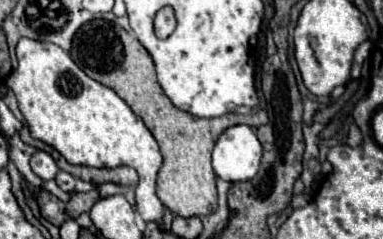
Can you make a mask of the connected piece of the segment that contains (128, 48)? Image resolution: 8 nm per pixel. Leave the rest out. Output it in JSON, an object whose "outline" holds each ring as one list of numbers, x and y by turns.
{"outline":[[94,19,84,23,74,35,70,55,74,63,78,63,78,67,82,67,82,71,88,77,114,89,130,105,130,109,146,123,146,127,150,127,150,133,158,141,164,157,164,165,158,171,158,187,156,187,160,201,174,215,180,217,204,217,214,213,218,201,216,201,216,175,210,163,210,153,218,135,224,129,240,123,258,127,266,123,266,113,264,111,258,111,254,115,228,113,214,119,200,119,186,111,176,109,156,81,154,63,148,51,140,45,140,41,132,33,124,31,112,21]]}

